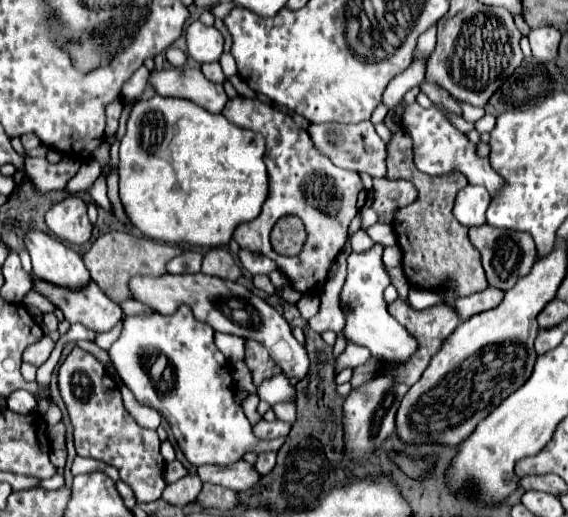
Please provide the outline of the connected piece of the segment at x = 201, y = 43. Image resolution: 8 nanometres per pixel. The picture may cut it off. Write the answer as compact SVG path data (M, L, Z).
M193 21L185 31L187 55L197 63L219 61L223 53L223 35L215 27L205 27L201 21Z

